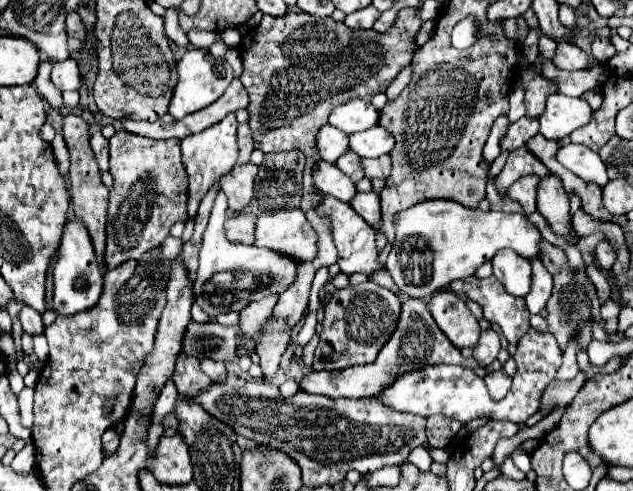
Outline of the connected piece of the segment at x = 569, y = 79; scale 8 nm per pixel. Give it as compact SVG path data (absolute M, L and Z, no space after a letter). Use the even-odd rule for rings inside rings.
M545 60L543 62L543 78L549 82L555 82L559 94L581 96L583 92L597 88L607 78L607 70L601 66L593 66L587 70L567 72L567 70L555 68L553 64L549 64L549 60Z

